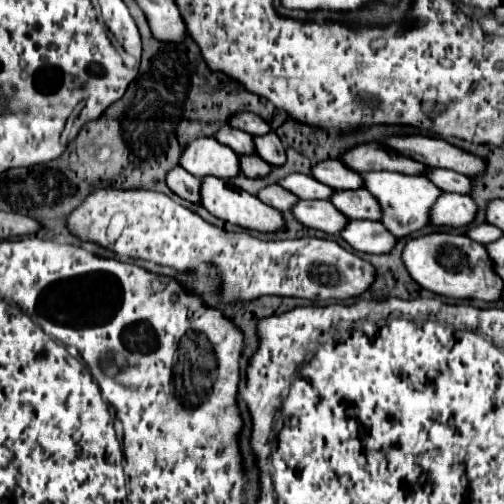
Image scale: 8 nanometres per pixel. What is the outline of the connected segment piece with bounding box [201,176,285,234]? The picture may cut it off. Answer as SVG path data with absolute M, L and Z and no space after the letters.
M207 176L203 178L203 184L201 184L201 204L217 218L229 222L229 224L235 224L235 226L241 226L245 230L257 230L257 232L263 232L263 234L273 234L273 232L279 232L283 230L285 226L285 220L283 220L283 214L267 204L263 204L257 196L253 194L247 194L243 190L235 190L231 188L229 184L225 184L223 180L219 178L213 178L213 176Z

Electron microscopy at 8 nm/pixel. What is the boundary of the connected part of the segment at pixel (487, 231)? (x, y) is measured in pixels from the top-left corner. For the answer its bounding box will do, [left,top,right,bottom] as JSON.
[467,224,501,244]

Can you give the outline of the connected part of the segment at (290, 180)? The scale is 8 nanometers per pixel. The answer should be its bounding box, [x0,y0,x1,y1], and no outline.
[279,174,333,200]

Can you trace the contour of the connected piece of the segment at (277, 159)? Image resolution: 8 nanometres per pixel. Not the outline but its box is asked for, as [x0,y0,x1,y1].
[255,134,287,166]

